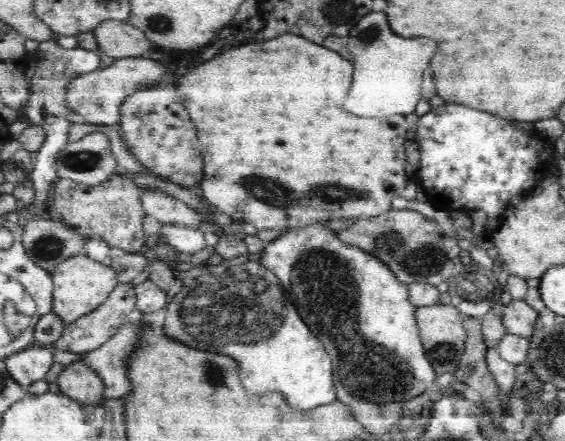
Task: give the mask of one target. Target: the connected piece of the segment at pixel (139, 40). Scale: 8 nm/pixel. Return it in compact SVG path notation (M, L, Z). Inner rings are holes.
M110 19L104 21L92 31L99 51L115 59L124 57L140 57L150 51L151 41L129 21Z

